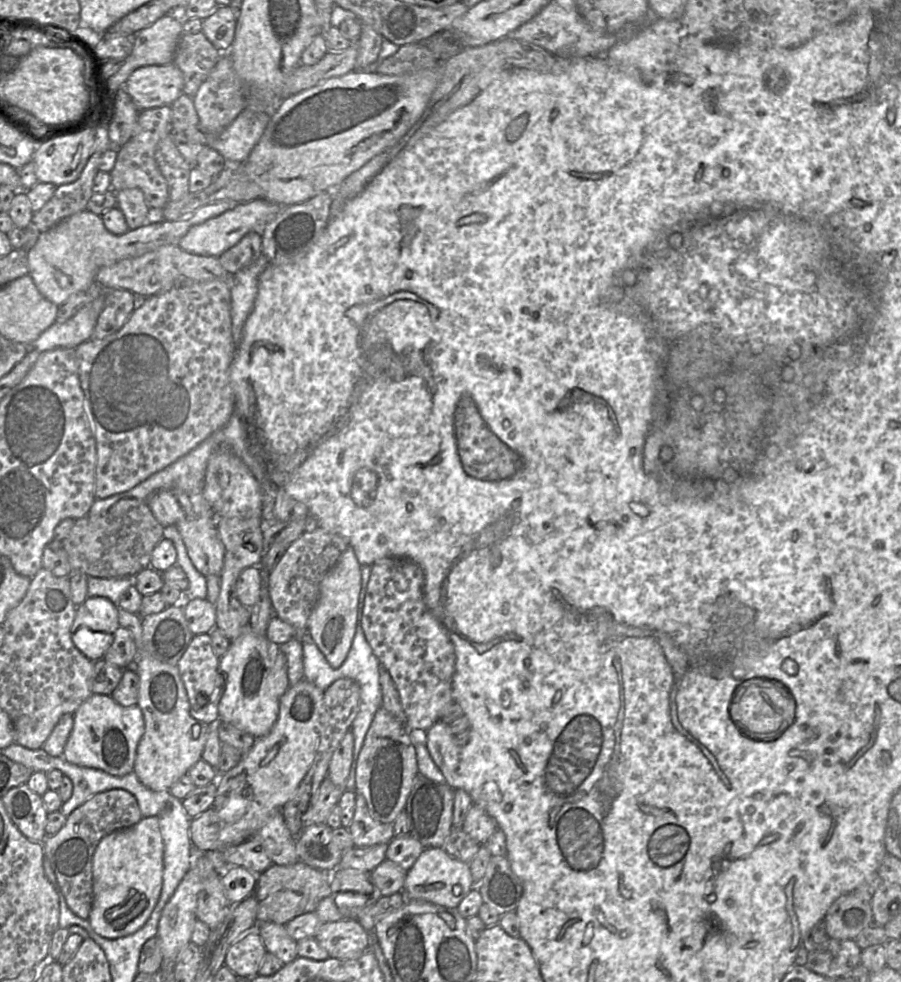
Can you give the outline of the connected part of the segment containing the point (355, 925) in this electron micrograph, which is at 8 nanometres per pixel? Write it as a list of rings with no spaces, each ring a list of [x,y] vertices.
[[[357,920],[321,923],[314,938],[330,957],[338,959],[357,959],[371,949],[371,933]]]

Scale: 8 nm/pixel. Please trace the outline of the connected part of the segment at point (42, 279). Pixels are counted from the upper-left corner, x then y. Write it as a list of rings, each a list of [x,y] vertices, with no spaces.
[[[223,199],[201,208],[187,220],[170,222],[154,217],[145,225],[134,230],[129,229],[123,235],[110,233],[104,226],[101,216],[87,210],[80,211],[38,236],[35,244],[27,252],[28,274],[38,291],[46,299],[60,306],[74,293],[88,289],[95,282],[96,273],[101,268],[120,260],[140,257],[161,246],[178,245],[191,227],[215,218],[238,205],[236,201]]]

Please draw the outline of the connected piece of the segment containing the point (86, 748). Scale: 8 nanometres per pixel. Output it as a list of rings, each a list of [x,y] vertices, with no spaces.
[[[92,694],[74,713],[73,729],[62,757],[74,765],[124,776],[133,772],[137,746],[144,732],[144,716],[138,705],[124,707],[111,695]]]

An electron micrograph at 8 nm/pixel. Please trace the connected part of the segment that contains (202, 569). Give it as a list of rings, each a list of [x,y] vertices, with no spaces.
[[[185,517],[175,526],[186,546],[195,568],[205,577],[220,575],[223,569],[225,547],[219,537],[217,520]]]

